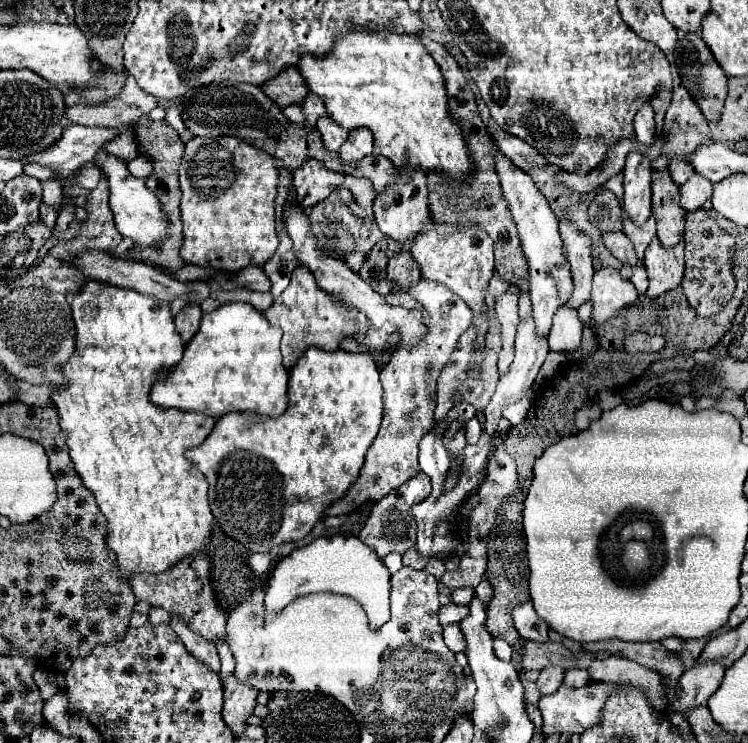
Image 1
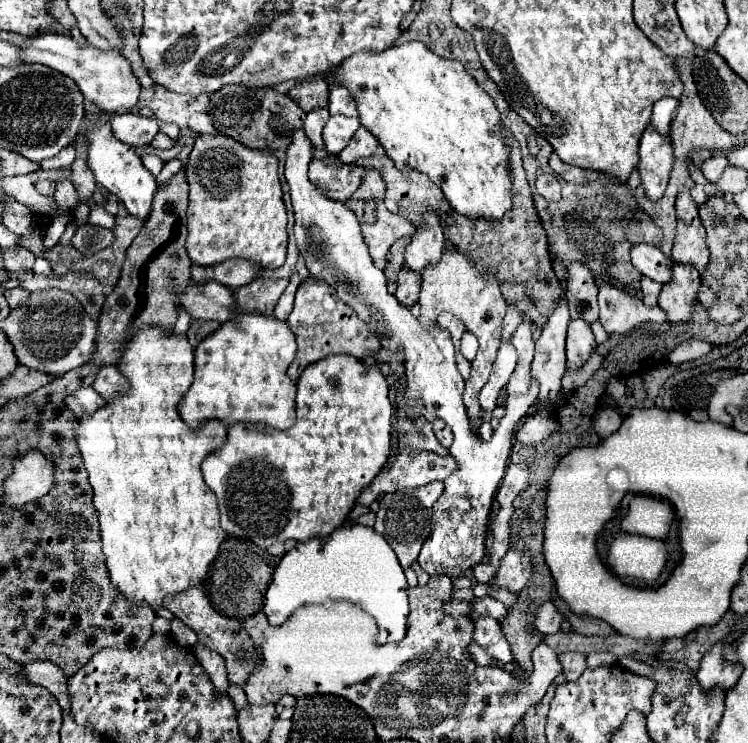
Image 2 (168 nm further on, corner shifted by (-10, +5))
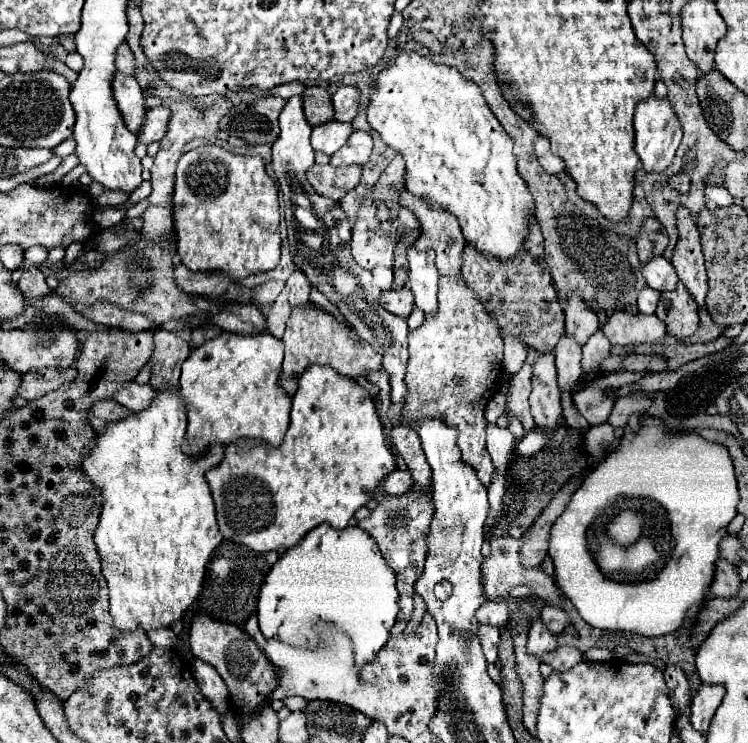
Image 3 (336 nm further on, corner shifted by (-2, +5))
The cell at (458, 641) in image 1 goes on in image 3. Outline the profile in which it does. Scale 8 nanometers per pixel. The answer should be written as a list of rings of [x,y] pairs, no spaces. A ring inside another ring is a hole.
[[[480,624],[478,626],[478,638],[480,638],[480,646],[484,650],[484,656],[490,664],[494,664],[498,660],[498,640],[500,640],[500,630],[496,626],[488,626],[488,624]]]

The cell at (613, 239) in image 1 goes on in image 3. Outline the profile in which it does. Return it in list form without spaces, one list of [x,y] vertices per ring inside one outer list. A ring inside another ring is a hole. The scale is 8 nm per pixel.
[[[656,256],[656,258],[650,258],[648,262],[640,264],[640,272],[646,278],[648,286],[658,292],[676,288],[676,282],[678,282],[676,270],[664,256]]]

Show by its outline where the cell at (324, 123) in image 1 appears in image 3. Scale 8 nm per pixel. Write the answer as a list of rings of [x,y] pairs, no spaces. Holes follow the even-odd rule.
[[[326,122],[312,130],[312,148],[332,156],[338,148],[342,148],[352,134],[352,124],[348,122]]]

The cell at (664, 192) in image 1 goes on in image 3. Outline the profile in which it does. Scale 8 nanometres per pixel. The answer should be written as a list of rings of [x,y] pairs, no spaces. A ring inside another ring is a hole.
[[[680,206],[676,210],[676,220],[678,220],[678,244],[672,254],[672,266],[676,268],[678,278],[694,296],[696,304],[704,308],[708,278],[704,270],[704,254],[700,248],[698,228],[686,206]]]

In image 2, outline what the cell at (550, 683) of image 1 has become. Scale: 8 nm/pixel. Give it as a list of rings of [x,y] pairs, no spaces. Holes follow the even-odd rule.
[[[564,652],[560,654],[560,664],[564,668],[566,680],[578,680],[586,670],[586,656],[580,652]]]

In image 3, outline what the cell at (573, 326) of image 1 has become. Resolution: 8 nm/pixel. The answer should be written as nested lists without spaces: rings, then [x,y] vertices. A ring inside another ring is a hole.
[[[564,334],[556,348],[556,368],[560,390],[572,390],[582,376],[582,346],[568,334]]]

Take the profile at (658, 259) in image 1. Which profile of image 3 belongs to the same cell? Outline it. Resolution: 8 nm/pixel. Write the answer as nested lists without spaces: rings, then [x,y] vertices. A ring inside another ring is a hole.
[[[682,282],[672,292],[662,294],[658,300],[656,316],[666,324],[666,330],[678,340],[692,336],[698,328],[698,304]]]

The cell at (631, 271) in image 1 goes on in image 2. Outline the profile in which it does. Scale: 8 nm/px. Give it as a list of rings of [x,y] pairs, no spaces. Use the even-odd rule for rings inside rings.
[[[642,278],[640,290],[642,290],[642,296],[644,296],[642,302],[644,302],[646,306],[658,306],[658,294],[660,294],[660,290],[662,290],[662,284],[652,282],[650,278]]]

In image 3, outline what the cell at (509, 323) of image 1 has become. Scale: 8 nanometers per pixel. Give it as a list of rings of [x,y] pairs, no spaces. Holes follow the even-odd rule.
[[[528,362],[522,364],[522,368],[510,376],[508,382],[508,396],[506,396],[506,410],[510,410],[524,426],[524,430],[536,428],[532,416],[530,416],[530,406],[528,406],[528,396],[530,396],[530,378],[532,378],[532,366]]]

